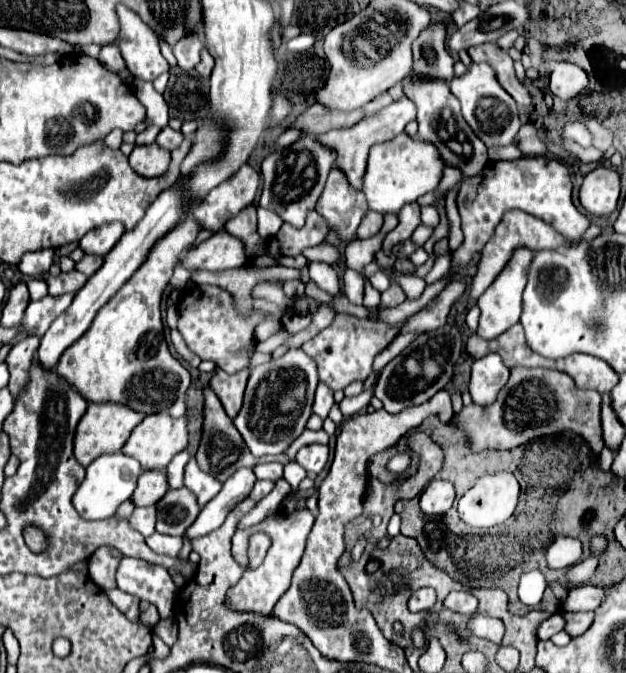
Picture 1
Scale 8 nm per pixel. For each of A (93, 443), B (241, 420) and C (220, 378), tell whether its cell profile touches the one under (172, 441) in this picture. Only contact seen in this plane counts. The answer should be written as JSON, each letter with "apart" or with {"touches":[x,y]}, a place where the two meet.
{"A":{"touches":[131,432]},"B":"apart","C":"apart"}

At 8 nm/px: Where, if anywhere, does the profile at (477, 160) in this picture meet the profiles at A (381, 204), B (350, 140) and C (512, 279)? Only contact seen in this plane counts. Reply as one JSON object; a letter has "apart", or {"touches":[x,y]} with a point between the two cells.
{"A":{"touches":[434,146]},"B":{"touches":[414,105]},"C":"apart"}

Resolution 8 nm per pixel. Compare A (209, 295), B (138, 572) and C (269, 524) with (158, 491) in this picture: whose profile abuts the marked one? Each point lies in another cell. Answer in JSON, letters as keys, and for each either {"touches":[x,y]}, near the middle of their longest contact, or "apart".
{"A":"apart","B":"apart","C":"apart"}

